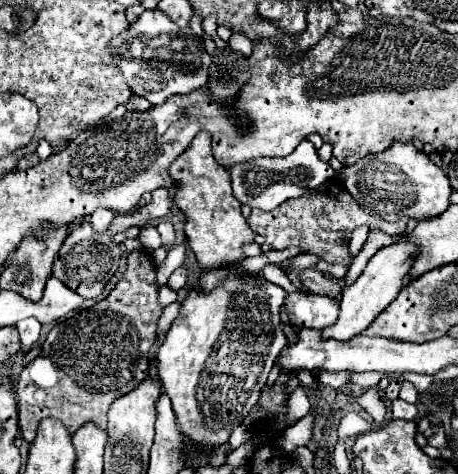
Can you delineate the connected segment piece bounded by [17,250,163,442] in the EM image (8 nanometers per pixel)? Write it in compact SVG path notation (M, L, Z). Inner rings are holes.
M145 250L127 256L127 270L117 282L115 290L99 302L99 310L81 310L71 318L59 322L41 346L41 354L21 370L19 376L19 426L25 442L33 442L37 426L43 418L59 418L69 434L75 434L83 424L93 422L107 428L107 410L111 402L143 382L149 370L149 348L155 342L157 320L161 316L155 286L155 264Z

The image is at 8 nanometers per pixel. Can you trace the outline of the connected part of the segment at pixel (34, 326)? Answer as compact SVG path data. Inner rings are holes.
M33 318L29 320L21 320L17 324L17 330L19 330L19 336L21 336L21 352L27 352L37 340L39 340L39 332L41 332L41 324Z

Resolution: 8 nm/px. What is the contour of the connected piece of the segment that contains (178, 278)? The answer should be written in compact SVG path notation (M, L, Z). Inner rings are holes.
M181 266L181 268L177 268L177 270L171 274L167 286L171 286L171 290L177 292L177 290L183 290L183 288L185 288L185 282L187 282L187 268Z

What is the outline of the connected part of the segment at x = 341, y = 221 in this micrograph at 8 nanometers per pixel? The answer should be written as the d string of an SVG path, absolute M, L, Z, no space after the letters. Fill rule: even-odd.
M331 180L331 184L325 184L323 190L311 190L295 200L283 202L279 208L271 212L253 210L247 218L247 224L255 234L261 234L267 244L273 246L273 250L285 250L287 246L299 246L305 252L317 254L323 260L331 264L349 264L349 236L357 226L367 224L369 228L379 228L390 236L399 235L407 226L410 218L402 217L397 222L387 222L377 214L371 215L365 212L353 197L343 188L343 184Z

